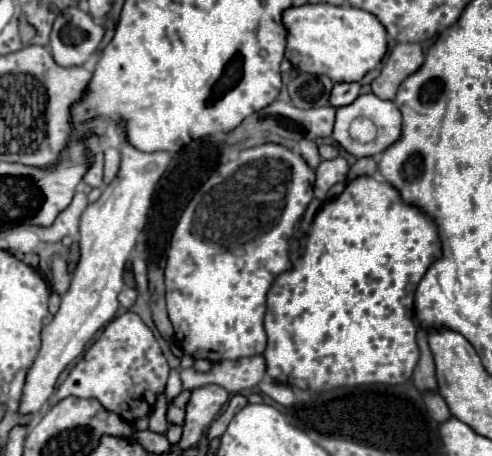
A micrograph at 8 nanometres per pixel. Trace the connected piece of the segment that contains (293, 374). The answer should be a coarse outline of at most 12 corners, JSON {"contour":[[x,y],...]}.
{"contour":[[399,190],[327,200],[267,294],[267,376],[403,384],[441,240]]}

